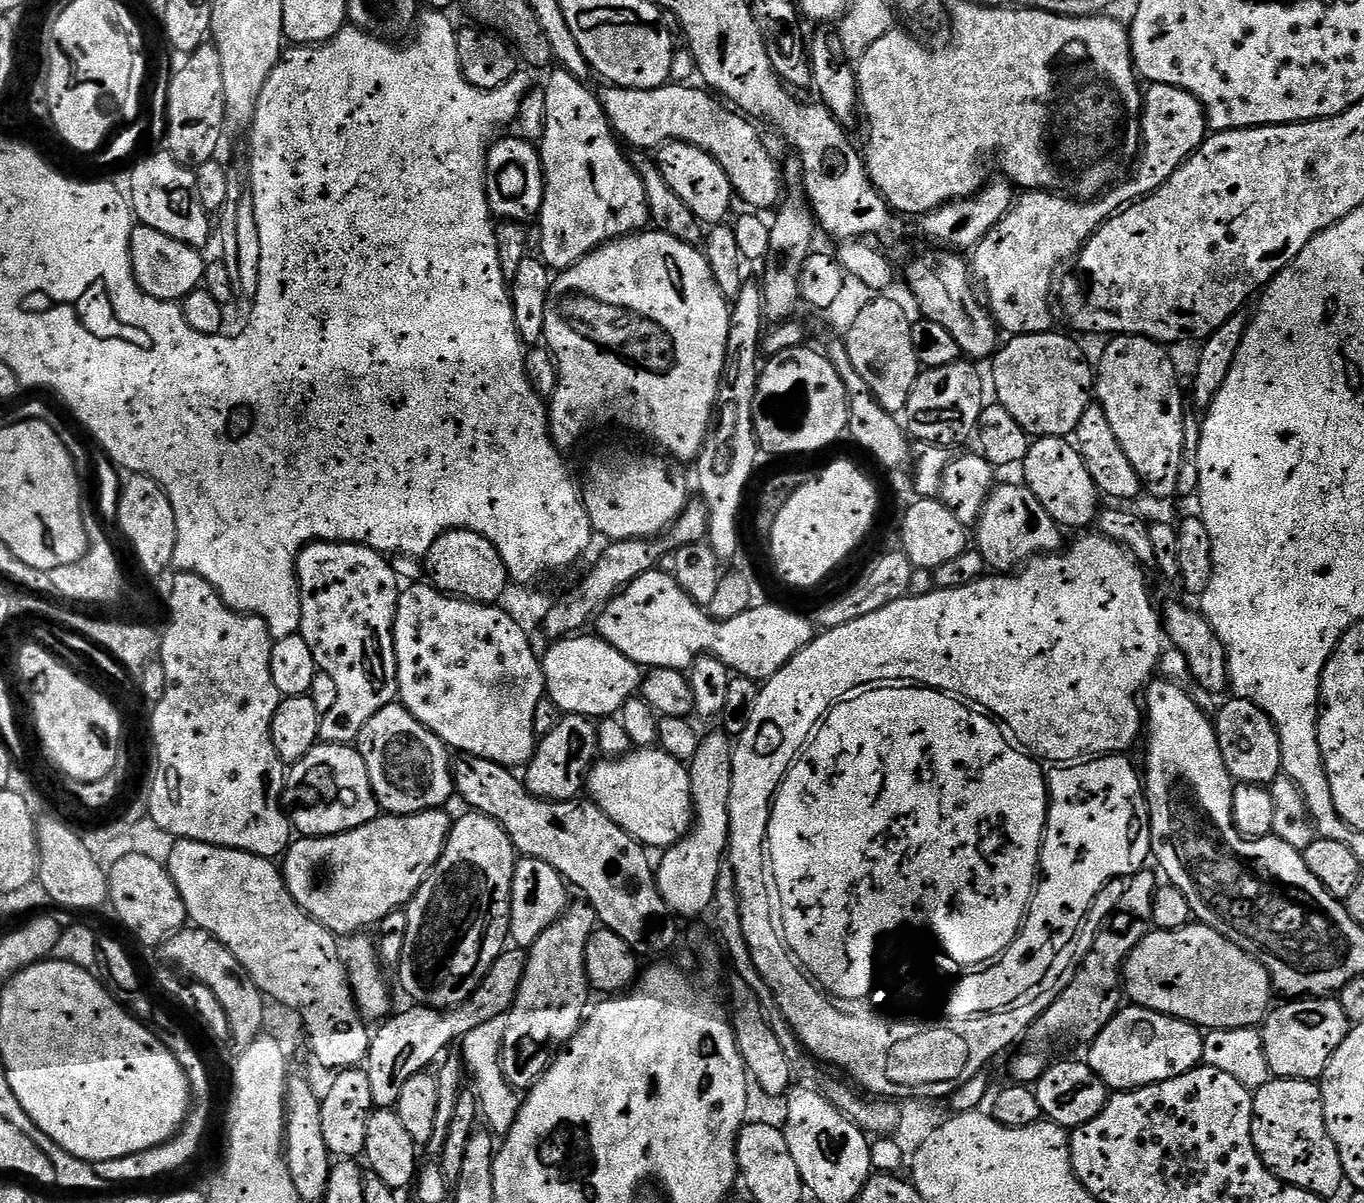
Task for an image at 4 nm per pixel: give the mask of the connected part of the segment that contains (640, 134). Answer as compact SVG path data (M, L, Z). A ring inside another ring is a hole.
M669 82L661 88L650 90L615 86L599 89L598 99L608 116L608 123L612 125L613 133L625 145L633 144L636 148L656 150L674 140L698 146L710 153L720 163L722 170L726 170L733 193L739 199L741 196L749 209L775 209L782 200L780 168L775 158L768 153L759 130L752 125L755 123L739 111L727 112L723 108L725 105L711 91L703 87L687 88L684 84L676 83Z

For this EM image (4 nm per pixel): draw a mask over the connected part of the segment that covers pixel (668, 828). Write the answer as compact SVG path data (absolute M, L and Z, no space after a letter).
M659 746L636 748L619 758L604 758L593 764L586 781L591 803L597 804L626 834L630 834L645 849L663 850L677 844L692 829L692 795L687 767Z

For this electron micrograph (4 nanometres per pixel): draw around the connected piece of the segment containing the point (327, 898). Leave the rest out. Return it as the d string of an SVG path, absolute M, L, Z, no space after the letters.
M437 810L419 812L413 816L380 814L366 826L358 826L337 836L293 839L282 857L282 871L294 902L298 902L307 916L314 918L340 938L363 933L371 924L379 925L388 914L407 905L438 862L454 823L453 817L448 817L446 813L447 811Z

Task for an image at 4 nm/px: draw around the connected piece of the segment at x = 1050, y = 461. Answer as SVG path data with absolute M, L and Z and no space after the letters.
M1041 436L1033 439L1028 445L1022 471L1024 471L1023 483L1032 491L1034 498L1042 502L1046 514L1050 514L1050 518L1054 518L1061 529L1080 528L1076 530L1084 530L1087 529L1084 528L1087 524L1097 523L1098 513L1102 508L1102 503L1100 504L1102 496L1097 492L1094 478L1090 478L1090 470L1086 470L1086 462L1082 462L1075 443L1069 442L1062 436Z

